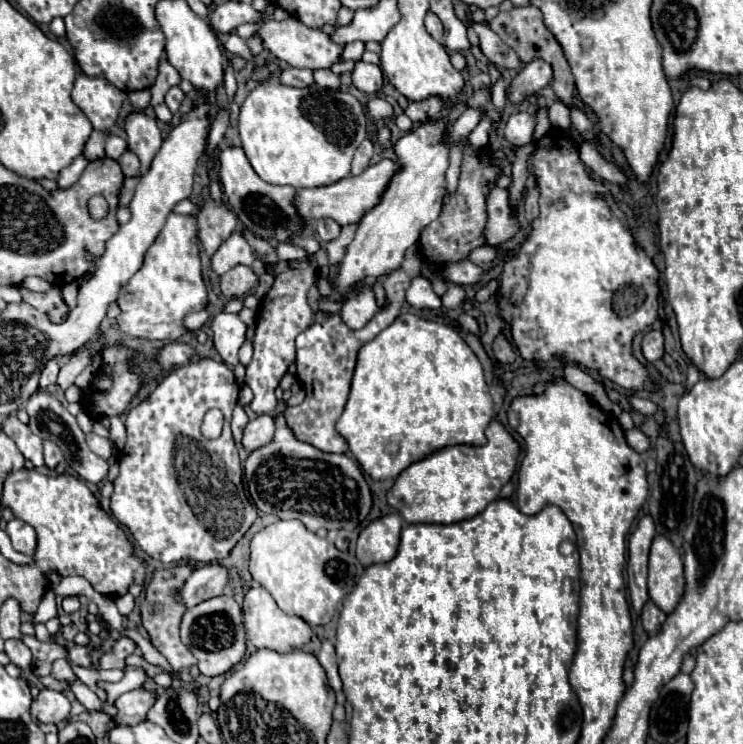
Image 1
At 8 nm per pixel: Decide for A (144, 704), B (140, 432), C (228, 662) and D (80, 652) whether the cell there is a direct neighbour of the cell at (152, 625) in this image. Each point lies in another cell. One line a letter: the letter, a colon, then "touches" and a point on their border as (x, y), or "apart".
A: apart
B: touches (181, 563)
C: touches (184, 643)
D: apart

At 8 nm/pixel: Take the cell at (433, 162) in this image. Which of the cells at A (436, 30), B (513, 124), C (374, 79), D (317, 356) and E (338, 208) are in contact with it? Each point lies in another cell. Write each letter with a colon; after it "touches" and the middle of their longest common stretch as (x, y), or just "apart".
A: apart
B: apart
C: apart
D: touches (391, 271)
E: touches (383, 193)

